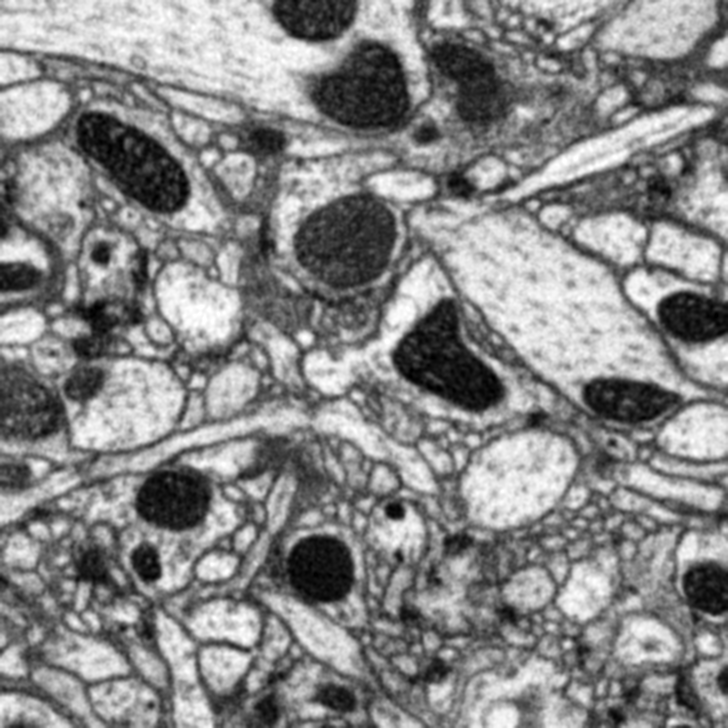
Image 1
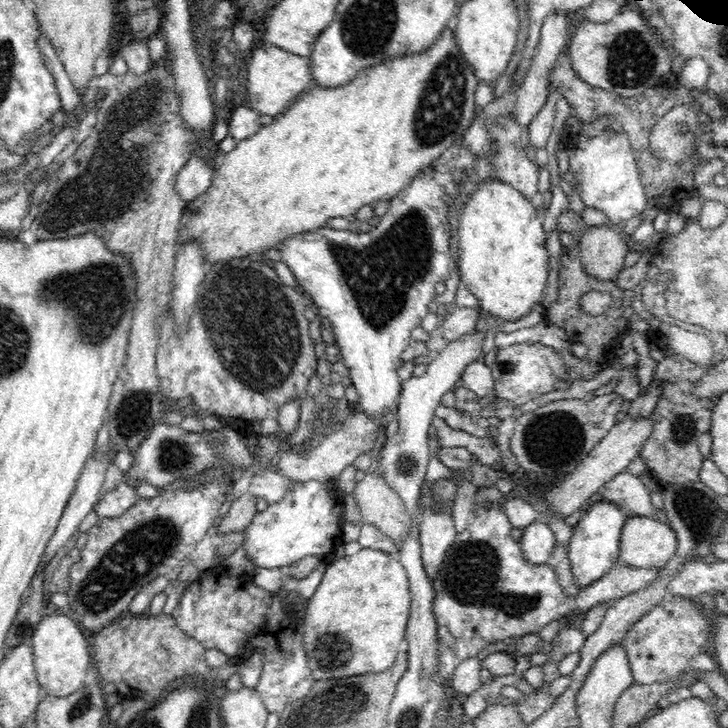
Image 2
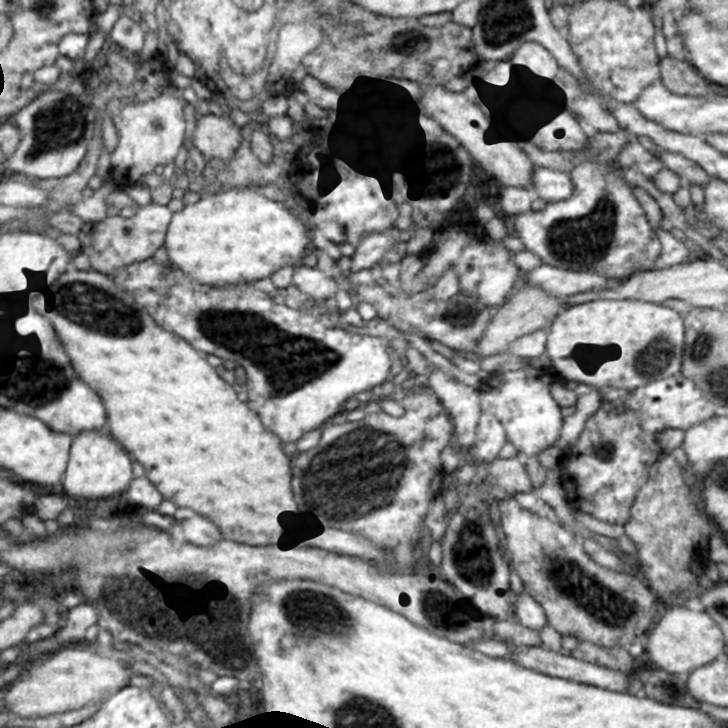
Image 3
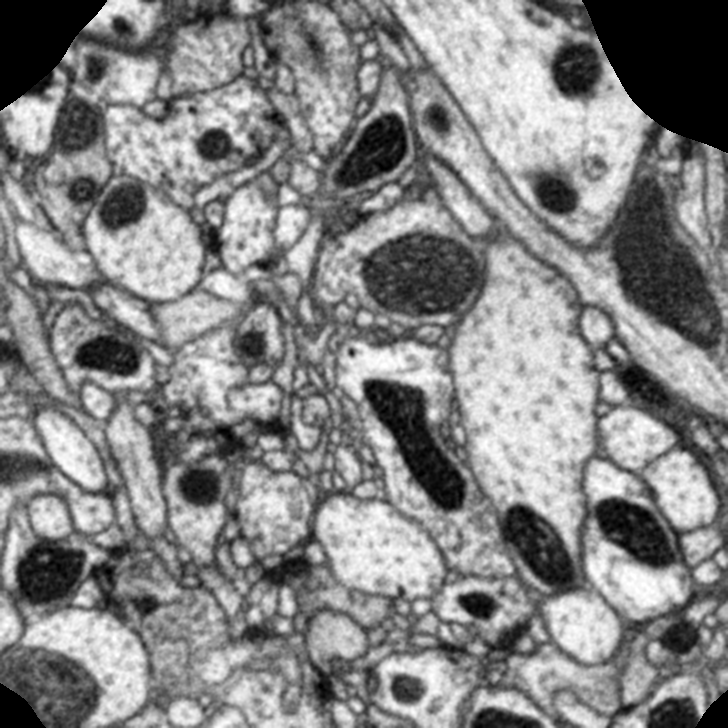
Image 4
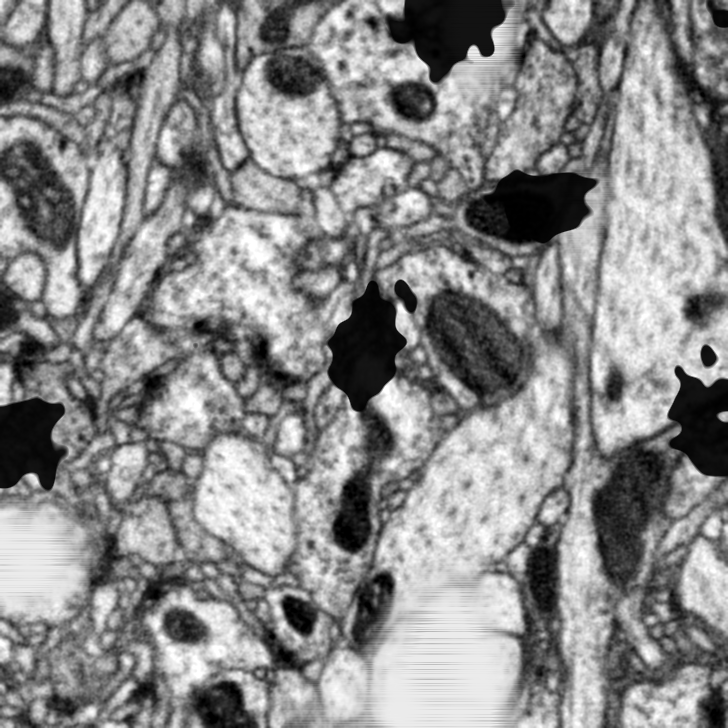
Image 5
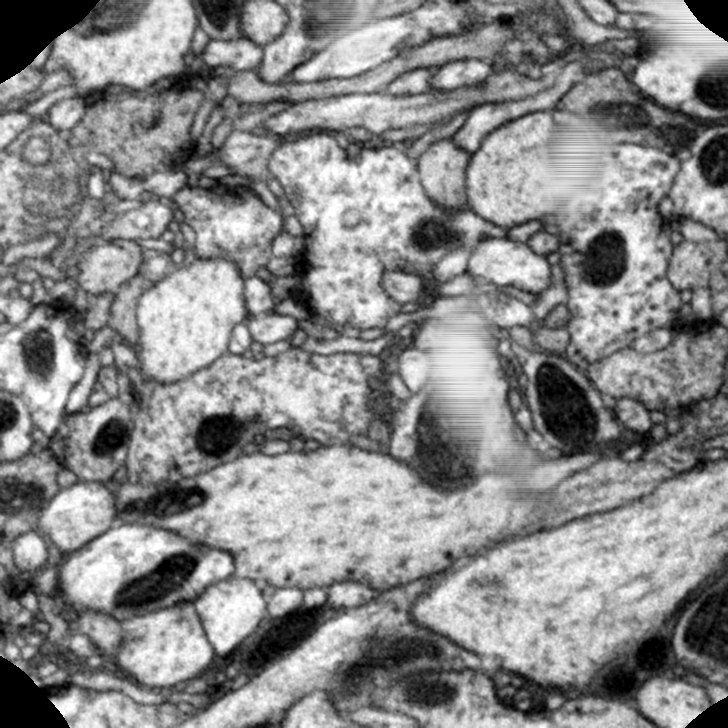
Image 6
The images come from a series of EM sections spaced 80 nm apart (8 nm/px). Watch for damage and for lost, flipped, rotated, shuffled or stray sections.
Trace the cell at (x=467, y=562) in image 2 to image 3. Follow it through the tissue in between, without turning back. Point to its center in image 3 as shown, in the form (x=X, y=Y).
(x=602, y=229)

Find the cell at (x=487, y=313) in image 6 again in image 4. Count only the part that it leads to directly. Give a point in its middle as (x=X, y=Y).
(x=292, y=221)

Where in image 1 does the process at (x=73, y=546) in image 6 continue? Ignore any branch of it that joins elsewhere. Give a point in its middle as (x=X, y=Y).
(x=704, y=431)

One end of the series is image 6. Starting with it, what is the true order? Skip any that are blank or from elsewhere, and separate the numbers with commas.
6, 5, 4, 3, 2, 1

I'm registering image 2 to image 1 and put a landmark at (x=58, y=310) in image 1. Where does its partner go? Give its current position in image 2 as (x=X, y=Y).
(x=241, y=672)

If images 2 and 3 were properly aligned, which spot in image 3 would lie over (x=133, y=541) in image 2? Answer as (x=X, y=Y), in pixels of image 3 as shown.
(x=562, y=590)

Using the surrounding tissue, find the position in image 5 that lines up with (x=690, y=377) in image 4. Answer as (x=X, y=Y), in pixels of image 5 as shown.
(x=578, y=599)

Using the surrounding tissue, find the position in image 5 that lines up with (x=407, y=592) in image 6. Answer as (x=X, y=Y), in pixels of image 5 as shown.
(x=580, y=461)

